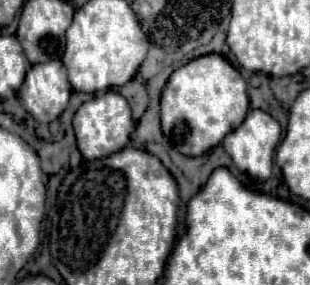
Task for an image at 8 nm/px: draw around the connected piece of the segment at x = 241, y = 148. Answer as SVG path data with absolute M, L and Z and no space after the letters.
M251 109L249 115L245 117L245 121L223 139L223 149L231 155L231 159L239 171L249 173L255 179L269 179L271 165L273 165L273 153L275 153L275 147L279 145L279 141L281 141L279 121L263 109Z

